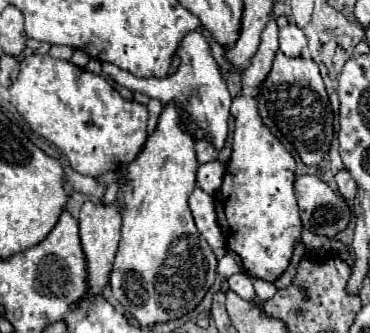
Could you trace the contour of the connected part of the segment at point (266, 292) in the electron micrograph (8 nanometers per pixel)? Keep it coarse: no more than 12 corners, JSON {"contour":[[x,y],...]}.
{"contour":[[249,276],[261,302],[277,292],[271,282]]}

